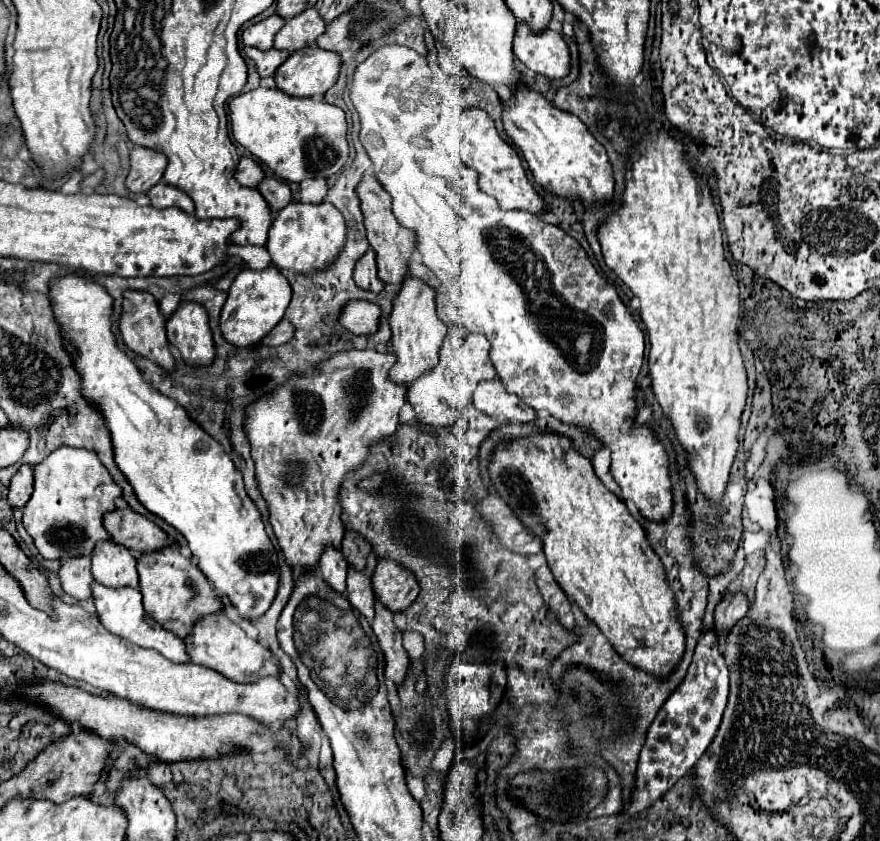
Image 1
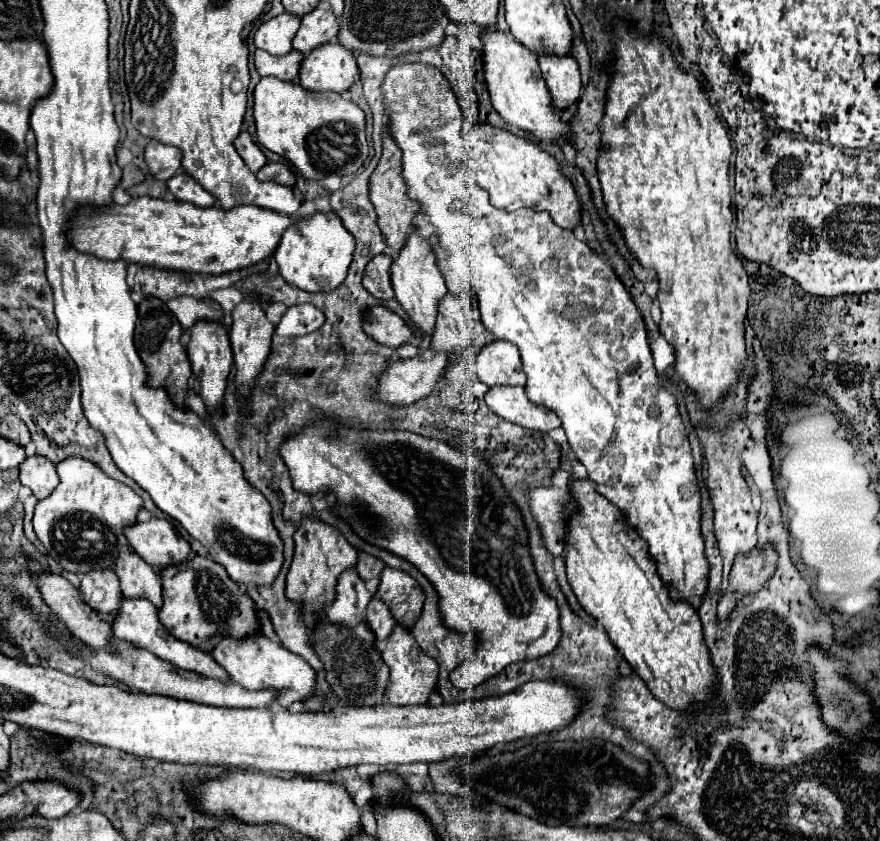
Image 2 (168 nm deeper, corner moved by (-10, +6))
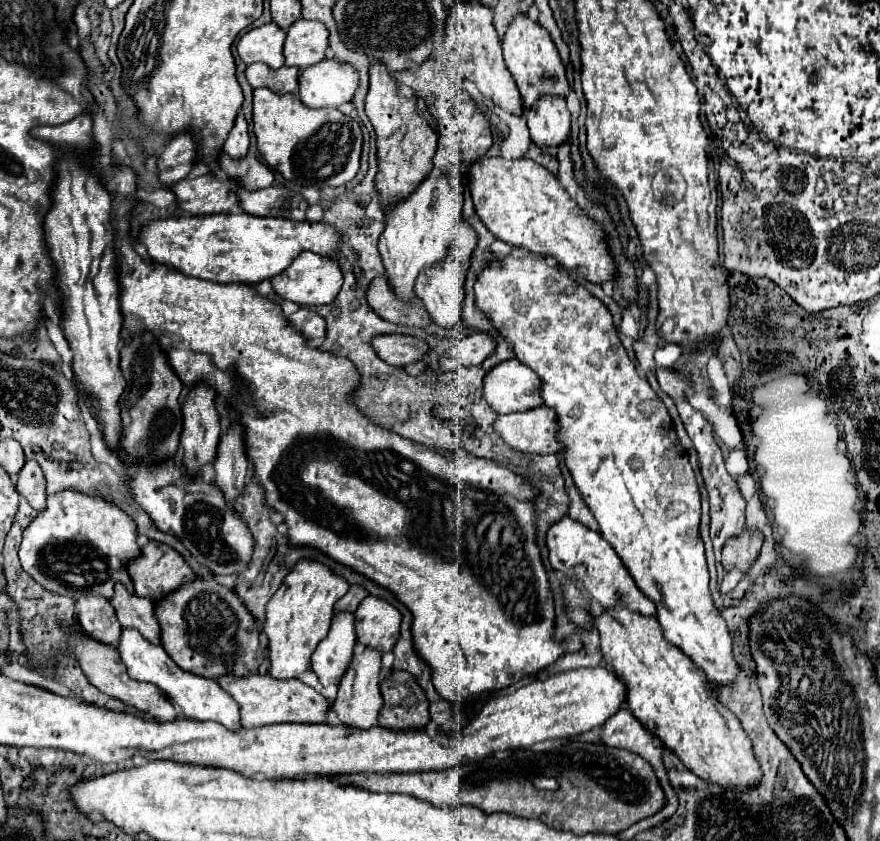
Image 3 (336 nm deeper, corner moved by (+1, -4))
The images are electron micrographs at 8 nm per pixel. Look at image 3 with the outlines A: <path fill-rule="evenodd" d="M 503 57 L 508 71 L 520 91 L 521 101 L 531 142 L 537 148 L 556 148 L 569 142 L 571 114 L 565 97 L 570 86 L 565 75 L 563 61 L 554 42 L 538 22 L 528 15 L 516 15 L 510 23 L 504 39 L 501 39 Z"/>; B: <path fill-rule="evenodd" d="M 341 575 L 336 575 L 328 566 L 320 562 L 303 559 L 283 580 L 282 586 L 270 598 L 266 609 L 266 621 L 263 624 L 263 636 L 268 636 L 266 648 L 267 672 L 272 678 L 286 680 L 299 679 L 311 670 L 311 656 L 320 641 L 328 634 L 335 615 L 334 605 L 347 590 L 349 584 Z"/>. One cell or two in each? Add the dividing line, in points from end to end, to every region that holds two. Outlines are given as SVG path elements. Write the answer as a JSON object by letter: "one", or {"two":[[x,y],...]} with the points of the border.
{"A":{"two":[[564,97],[541,96],[524,114]]},"B":"one"}

